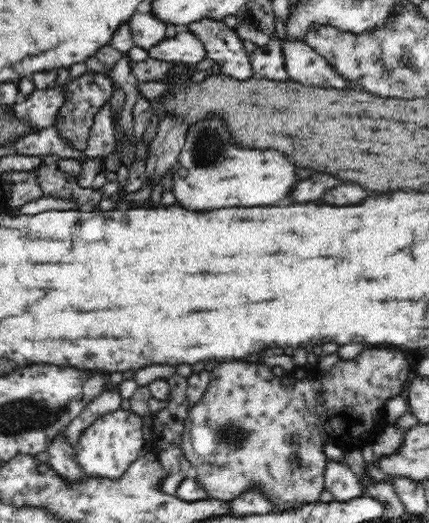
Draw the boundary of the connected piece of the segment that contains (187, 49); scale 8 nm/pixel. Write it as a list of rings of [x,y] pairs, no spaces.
[[[179,29],[175,36],[165,38],[150,48],[148,54],[156,60],[176,61],[184,65],[195,65],[207,58],[204,43],[196,33],[187,29]]]

